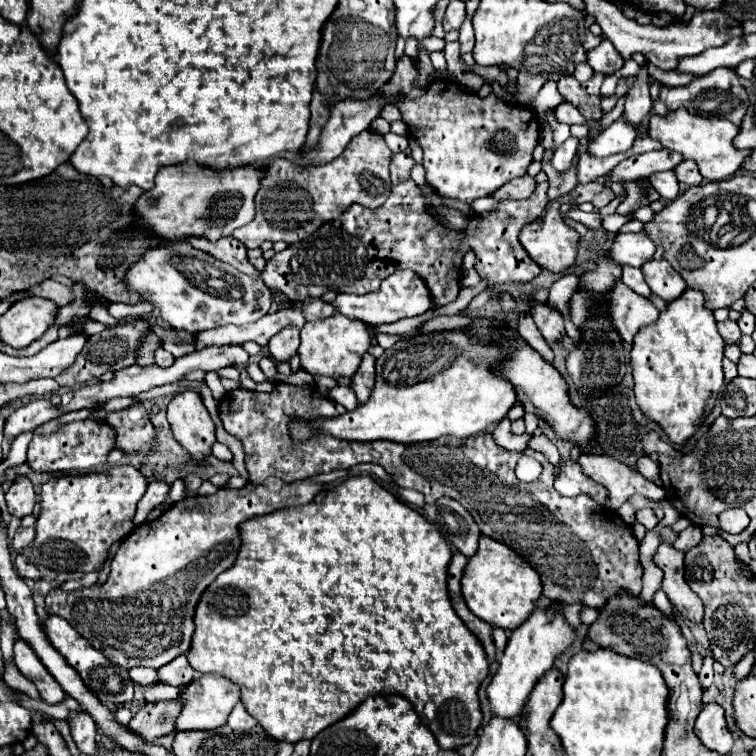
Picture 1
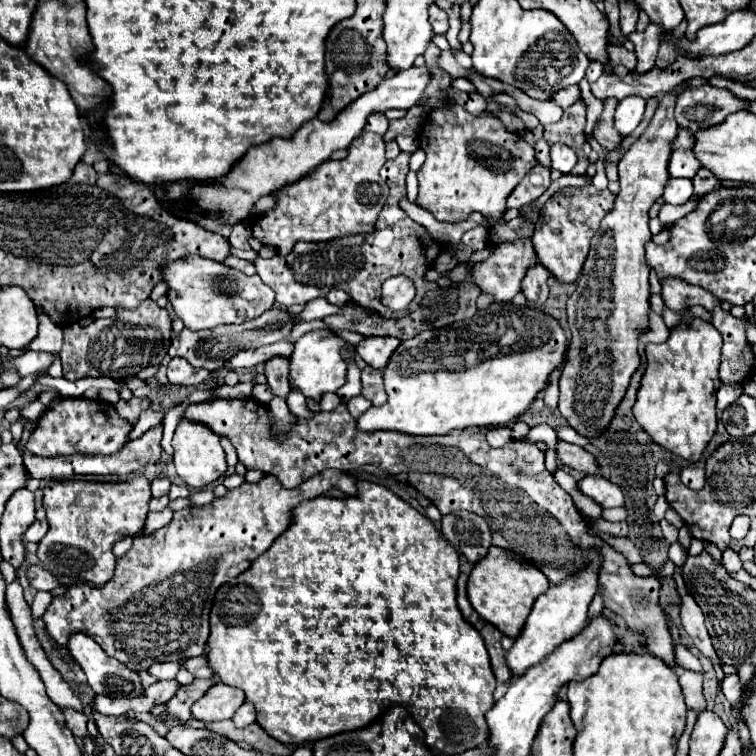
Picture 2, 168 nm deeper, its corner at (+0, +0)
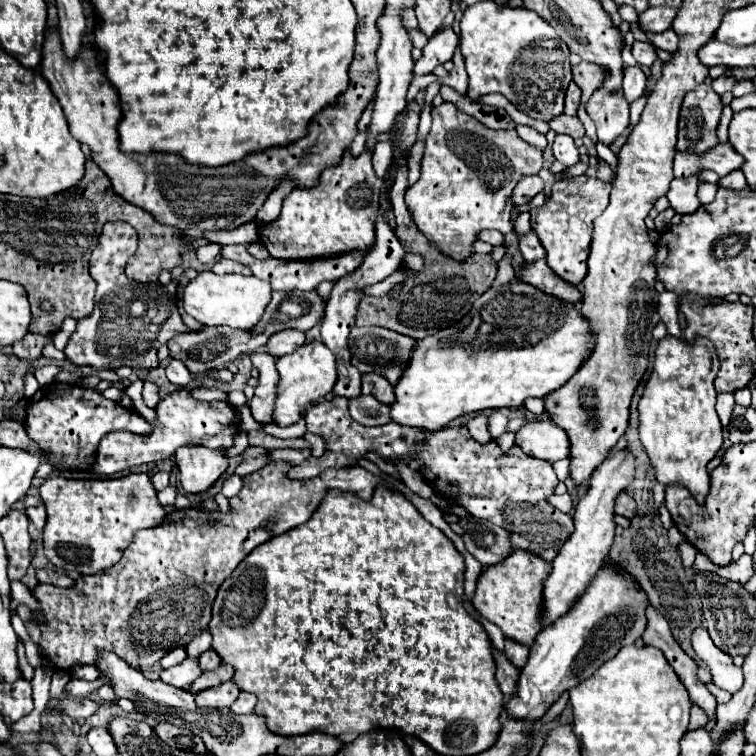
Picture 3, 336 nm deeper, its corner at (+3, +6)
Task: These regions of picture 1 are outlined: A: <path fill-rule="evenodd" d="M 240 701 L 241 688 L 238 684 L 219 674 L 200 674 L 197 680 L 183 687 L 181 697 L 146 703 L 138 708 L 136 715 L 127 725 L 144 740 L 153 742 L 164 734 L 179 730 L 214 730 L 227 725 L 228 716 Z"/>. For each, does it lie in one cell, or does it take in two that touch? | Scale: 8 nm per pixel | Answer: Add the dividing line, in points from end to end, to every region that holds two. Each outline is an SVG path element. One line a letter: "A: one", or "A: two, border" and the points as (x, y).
A: two, border (181, 697), (182, 709), (175, 723), (177, 730)

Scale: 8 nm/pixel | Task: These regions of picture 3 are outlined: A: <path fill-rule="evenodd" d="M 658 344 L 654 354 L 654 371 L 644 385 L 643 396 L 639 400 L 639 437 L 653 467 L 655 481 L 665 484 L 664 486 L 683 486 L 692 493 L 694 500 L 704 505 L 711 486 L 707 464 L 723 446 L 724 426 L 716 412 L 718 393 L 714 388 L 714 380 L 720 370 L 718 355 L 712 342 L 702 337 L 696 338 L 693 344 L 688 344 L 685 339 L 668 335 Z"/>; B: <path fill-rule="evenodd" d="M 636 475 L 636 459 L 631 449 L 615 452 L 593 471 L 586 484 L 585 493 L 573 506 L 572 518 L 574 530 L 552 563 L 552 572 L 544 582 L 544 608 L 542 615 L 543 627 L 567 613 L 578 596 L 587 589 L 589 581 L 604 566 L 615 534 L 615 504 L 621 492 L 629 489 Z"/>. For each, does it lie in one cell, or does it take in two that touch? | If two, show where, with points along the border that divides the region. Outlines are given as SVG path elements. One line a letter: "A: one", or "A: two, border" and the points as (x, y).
A: one
B: one

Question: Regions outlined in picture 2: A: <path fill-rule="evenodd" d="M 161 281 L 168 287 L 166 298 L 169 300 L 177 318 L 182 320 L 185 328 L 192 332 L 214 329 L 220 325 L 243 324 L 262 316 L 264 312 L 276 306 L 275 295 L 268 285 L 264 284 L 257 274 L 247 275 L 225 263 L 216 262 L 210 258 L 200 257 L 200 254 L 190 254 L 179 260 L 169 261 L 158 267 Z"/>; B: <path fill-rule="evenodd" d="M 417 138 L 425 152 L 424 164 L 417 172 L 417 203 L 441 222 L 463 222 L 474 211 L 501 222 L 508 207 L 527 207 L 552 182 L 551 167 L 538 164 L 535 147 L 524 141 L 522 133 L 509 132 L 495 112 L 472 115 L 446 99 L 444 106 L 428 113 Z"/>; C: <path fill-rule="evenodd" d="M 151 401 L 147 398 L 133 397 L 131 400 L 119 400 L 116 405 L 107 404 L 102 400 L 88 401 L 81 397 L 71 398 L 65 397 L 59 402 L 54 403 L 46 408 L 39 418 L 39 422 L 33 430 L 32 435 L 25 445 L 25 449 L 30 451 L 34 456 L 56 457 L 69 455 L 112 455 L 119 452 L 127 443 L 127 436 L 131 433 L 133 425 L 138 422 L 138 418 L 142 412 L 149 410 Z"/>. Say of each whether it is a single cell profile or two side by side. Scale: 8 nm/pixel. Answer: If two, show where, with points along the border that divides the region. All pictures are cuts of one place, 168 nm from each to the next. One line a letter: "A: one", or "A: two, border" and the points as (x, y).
A: one
B: two, border (538, 164), (532, 167), (511, 190), (506, 198), (507, 207)
C: two, border (114, 406), (117, 415), (132, 425)

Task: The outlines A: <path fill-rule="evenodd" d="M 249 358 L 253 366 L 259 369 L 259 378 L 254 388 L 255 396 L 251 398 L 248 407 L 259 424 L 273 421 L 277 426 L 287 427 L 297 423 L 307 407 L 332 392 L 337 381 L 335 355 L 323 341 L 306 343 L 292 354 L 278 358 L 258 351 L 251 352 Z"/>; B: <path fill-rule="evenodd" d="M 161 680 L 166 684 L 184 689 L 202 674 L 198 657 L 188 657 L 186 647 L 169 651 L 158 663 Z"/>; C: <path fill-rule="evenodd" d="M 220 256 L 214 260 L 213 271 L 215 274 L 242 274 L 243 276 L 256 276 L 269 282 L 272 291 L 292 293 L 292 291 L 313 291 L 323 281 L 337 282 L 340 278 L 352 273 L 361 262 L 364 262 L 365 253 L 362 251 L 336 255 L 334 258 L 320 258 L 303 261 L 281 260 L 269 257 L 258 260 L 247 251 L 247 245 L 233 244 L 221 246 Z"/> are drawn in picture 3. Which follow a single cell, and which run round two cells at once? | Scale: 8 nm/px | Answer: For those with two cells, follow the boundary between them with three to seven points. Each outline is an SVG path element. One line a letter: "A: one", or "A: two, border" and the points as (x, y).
A: two, border (277, 358), (275, 360), (277, 372), (276, 395), (272, 405), (272, 420)
B: two, border (188, 657), (174, 666), (161, 669)
C: two, border (220, 255), (246, 265), (252, 274)

